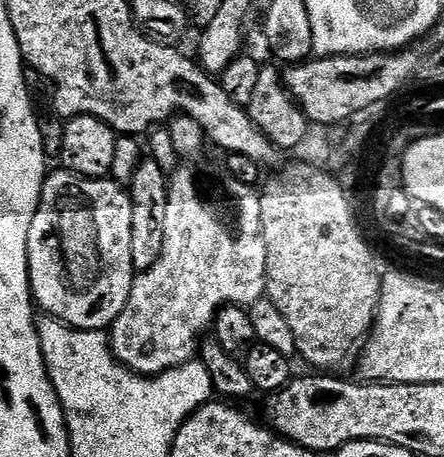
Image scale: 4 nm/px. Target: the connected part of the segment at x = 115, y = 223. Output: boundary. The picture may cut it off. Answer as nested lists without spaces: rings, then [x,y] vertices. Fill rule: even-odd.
[[[66,168],[48,173],[43,181],[37,216],[29,228],[31,297],[44,315],[58,318],[77,330],[106,331],[125,308],[135,283],[133,264],[133,208],[131,195],[120,183],[106,178],[82,178]]]

